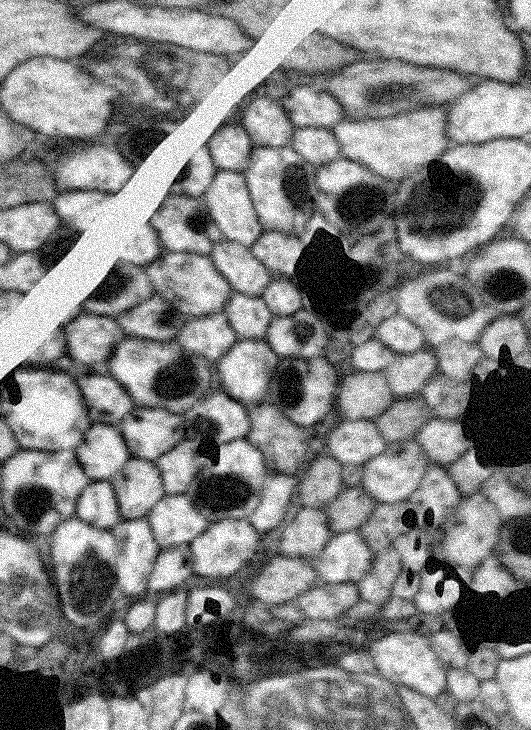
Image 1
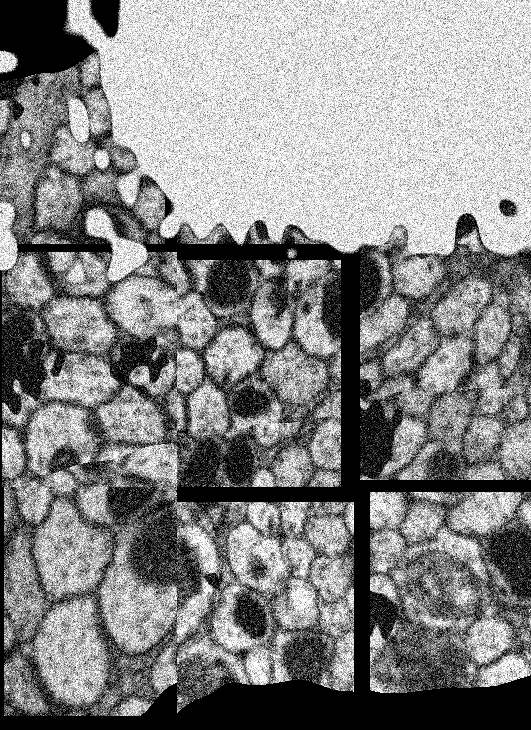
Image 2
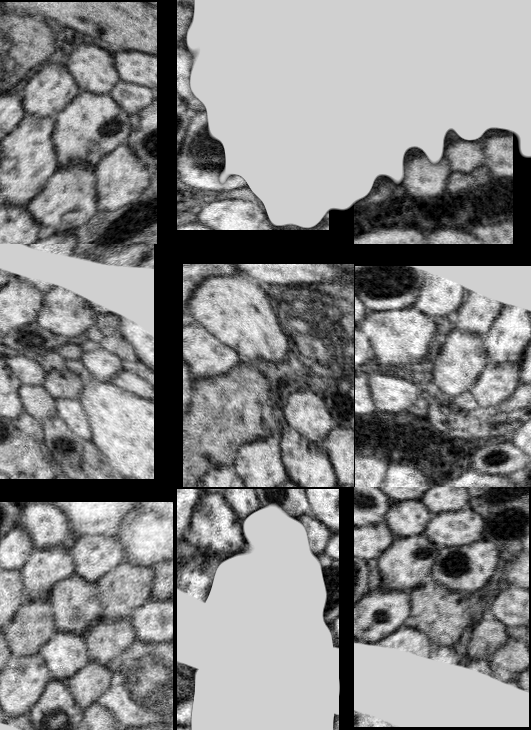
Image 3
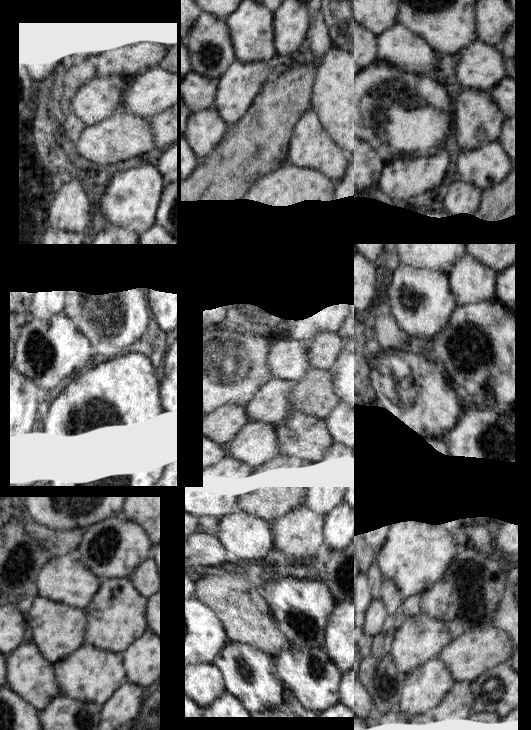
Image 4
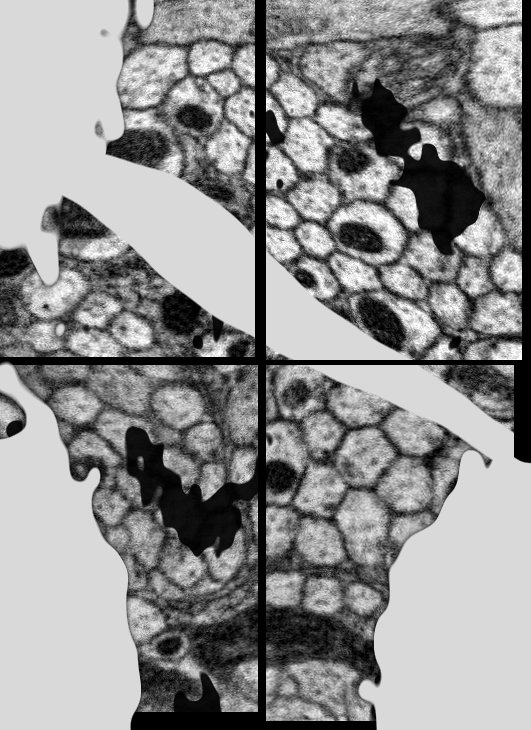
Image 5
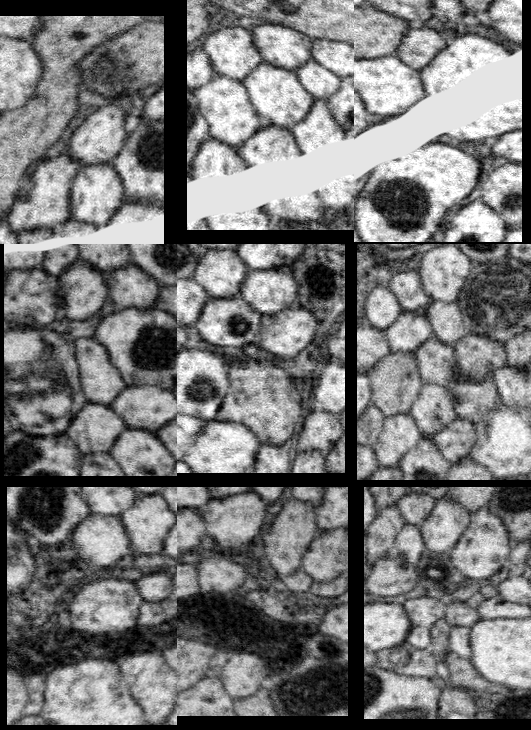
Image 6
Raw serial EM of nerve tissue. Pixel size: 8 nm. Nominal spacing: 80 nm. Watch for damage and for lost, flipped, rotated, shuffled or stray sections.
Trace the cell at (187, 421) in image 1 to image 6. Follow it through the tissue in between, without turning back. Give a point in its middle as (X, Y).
(197, 381)

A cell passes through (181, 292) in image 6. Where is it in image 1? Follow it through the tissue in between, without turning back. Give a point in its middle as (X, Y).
(213, 335)

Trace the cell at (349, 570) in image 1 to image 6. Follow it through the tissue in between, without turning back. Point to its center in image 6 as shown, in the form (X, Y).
(340, 504)

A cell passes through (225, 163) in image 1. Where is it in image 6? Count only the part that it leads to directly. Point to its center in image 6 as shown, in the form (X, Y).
(232, 51)

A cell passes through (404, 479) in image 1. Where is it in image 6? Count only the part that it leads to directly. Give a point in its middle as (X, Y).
(399, 434)

